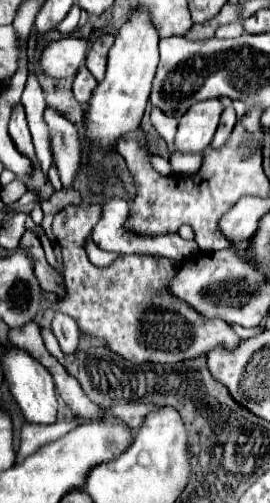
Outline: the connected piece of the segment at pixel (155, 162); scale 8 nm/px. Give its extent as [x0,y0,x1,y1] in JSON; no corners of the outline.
[149,155,173,177]

